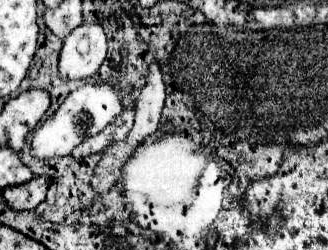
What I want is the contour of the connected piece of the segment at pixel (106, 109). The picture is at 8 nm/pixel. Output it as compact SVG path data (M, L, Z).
M90 82L84 84L80 88L76 88L74 92L70 92L66 96L66 100L62 102L62 106L56 110L56 114L52 118L48 118L36 132L32 138L32 154L40 160L48 160L54 156L68 156L72 154L72 150L84 140L84 136L92 136L98 134L106 124L112 122L112 118L116 114L120 114L122 104L120 98L124 94L132 92L130 86L126 88L118 88L110 82Z

